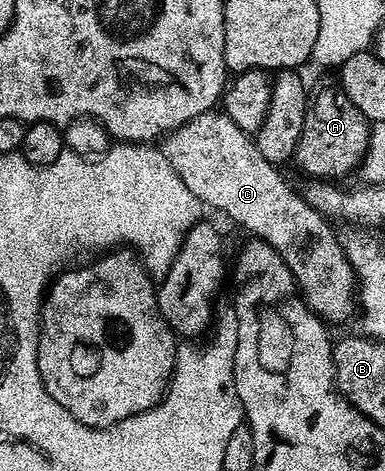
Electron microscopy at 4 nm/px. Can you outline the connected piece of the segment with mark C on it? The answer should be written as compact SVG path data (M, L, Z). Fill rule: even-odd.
M209 110L193 118L188 124L176 128L171 134L161 139L160 149L168 164L184 180L184 188L196 196L203 207L211 206L222 214L227 214L238 226L247 230L247 235L264 240L280 252L280 256L288 264L294 281L298 283L301 297L313 314L317 314L323 322L346 322L356 314L356 279L354 269L346 255L345 245L334 235L327 217L316 208L309 207L301 193L286 183L279 167L264 158L255 139L237 127L224 112Z

